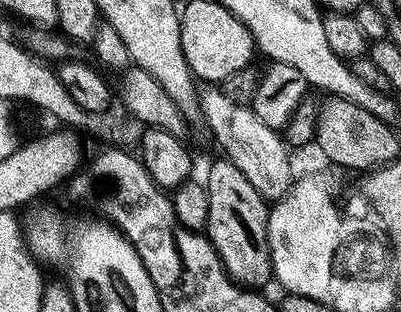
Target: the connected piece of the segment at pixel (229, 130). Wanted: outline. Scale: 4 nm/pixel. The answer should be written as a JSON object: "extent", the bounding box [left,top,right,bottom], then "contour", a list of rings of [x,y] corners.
{"extent":[198,85,296,201],"contour":[[[206,85],[198,93],[198,110],[201,118],[203,120],[206,118],[215,141],[222,146],[221,154],[229,159],[232,165],[236,165],[236,169],[240,169],[240,173],[244,173],[248,181],[252,181],[256,193],[260,193],[267,201],[277,201],[290,192],[290,186],[296,178],[296,170],[294,171],[293,165],[290,164],[291,148],[279,132],[273,131],[268,125],[264,125],[264,121],[260,121],[260,117],[256,117],[253,106],[237,104],[235,100],[229,100],[222,89],[214,85]]]}

